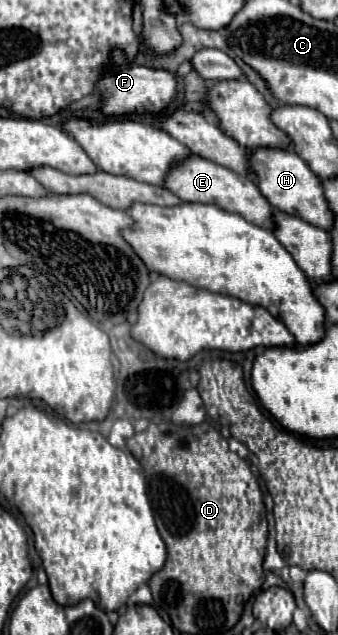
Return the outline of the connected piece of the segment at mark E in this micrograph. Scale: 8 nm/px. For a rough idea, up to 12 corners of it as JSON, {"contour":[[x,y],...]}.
{"contour":[[193,155],[165,187],[275,229],[273,207],[245,175]]}

